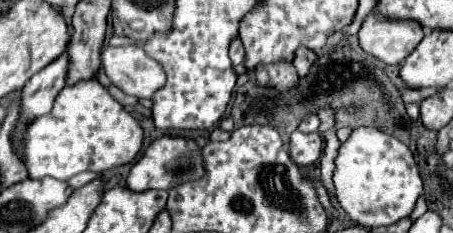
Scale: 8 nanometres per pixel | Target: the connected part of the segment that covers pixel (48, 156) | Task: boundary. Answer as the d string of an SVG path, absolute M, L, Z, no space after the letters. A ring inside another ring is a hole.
M96 79L80 81L74 87L64 87L60 95L54 101L54 107L48 115L32 121L24 135L24 155L22 161L28 167L28 173L32 179L44 179L54 177L60 181L68 181L70 177L82 173L82 171L94 171L104 173L108 169L128 165L142 149L144 143L144 129L110 93L106 87L102 87Z

